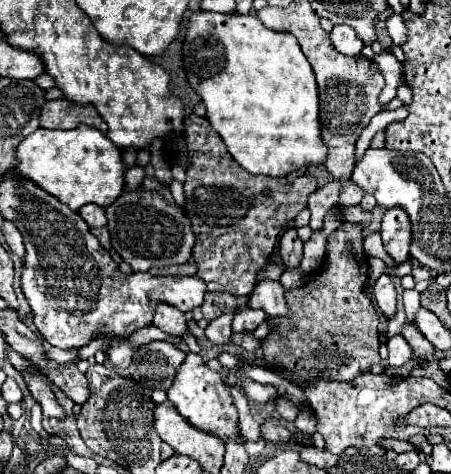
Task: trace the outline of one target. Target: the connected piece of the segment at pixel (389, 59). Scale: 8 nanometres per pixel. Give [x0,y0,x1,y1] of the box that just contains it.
[373,54,403,110]

